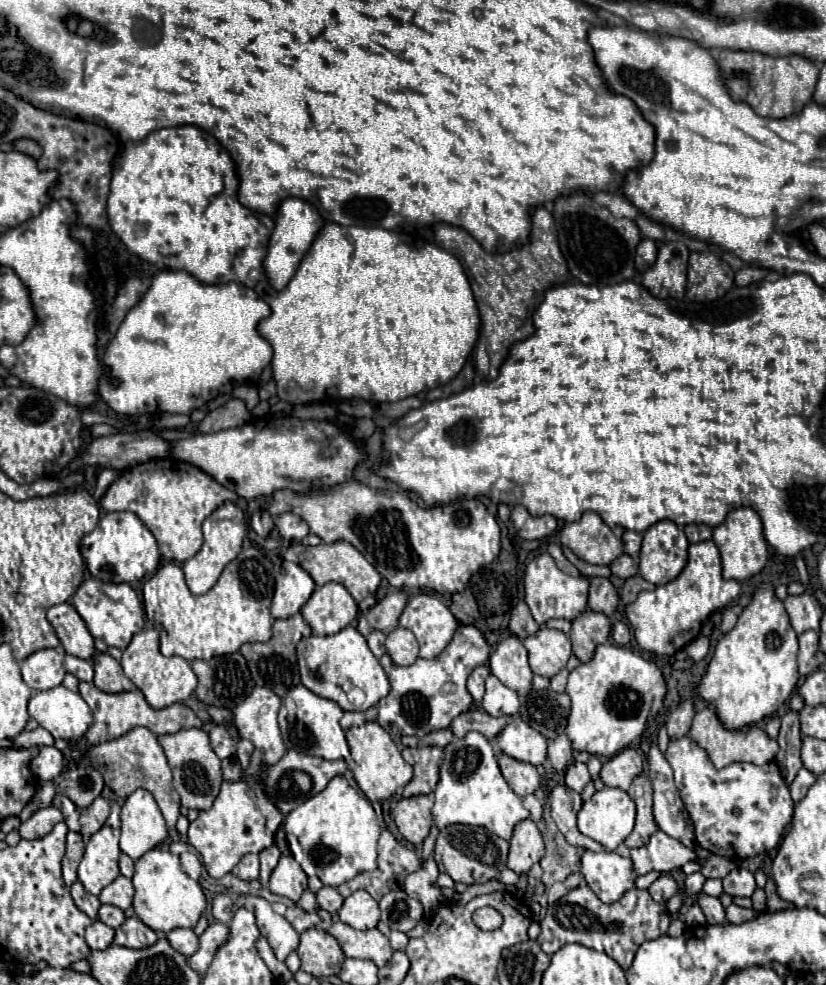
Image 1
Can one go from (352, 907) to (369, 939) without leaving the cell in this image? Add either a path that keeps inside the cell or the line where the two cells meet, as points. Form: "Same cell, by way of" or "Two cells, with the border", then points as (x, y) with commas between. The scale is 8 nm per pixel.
Two cells, with the border (336, 919), (338, 921), (344, 922), (345, 924), (349, 924), (351, 928), (354, 928), (358, 931), (370, 930), (371, 928), (377, 927)

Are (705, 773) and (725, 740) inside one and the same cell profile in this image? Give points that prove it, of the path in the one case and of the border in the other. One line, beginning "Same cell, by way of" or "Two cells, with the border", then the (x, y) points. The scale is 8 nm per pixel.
Two cells, with the border (688, 735), (695, 744), (698, 744), (707, 753), (713, 766), (718, 769), (724, 768), (733, 762), (748, 762), (762, 766), (774, 761)

